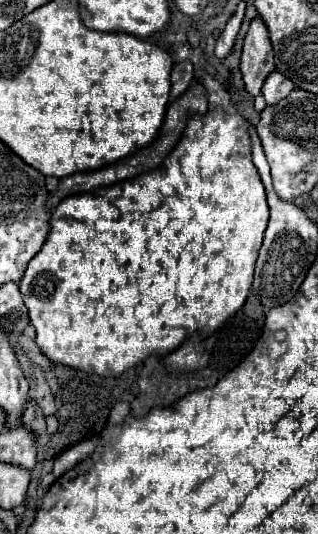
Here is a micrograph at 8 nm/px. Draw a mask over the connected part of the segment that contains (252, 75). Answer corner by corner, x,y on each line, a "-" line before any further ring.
254,17
250,23
250,31
244,39
240,69
246,91
252,97
260,95
264,79
274,71
274,51
270,45
268,29
260,17

